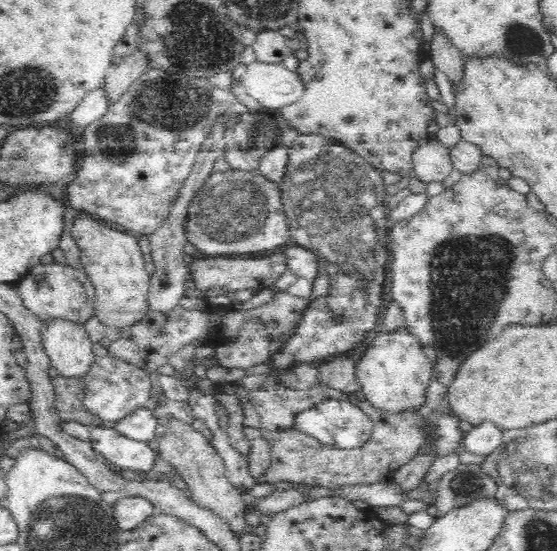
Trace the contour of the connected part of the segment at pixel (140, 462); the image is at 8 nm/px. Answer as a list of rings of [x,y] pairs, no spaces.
[[[99,425],[92,427],[88,442],[104,460],[121,467],[128,474],[143,475],[153,471],[153,465],[160,461],[161,450],[151,449],[147,443],[133,441],[118,435],[113,429]]]

